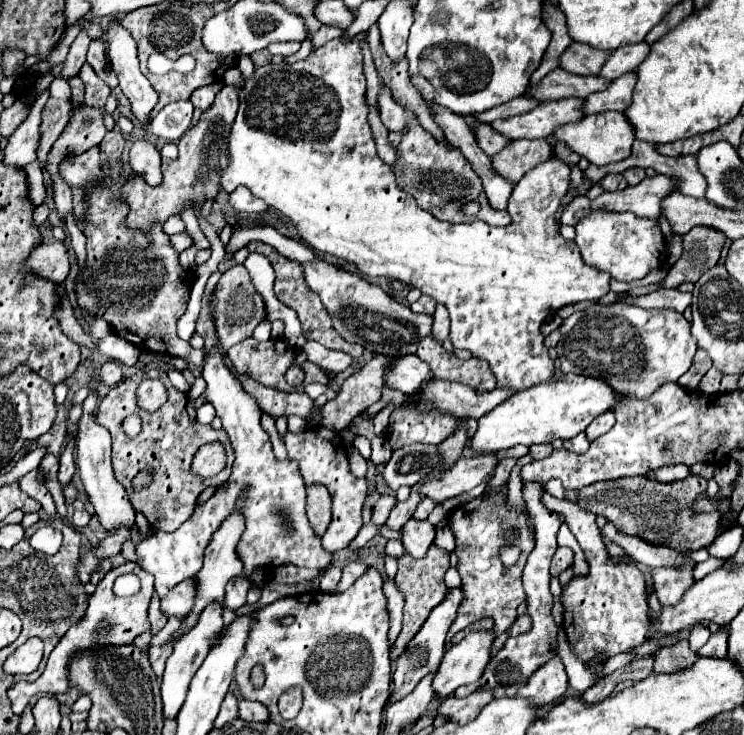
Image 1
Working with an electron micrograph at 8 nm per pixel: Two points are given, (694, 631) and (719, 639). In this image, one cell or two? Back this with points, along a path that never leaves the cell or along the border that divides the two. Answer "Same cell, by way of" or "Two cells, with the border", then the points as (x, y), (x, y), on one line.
Two cells, with the border (697, 653), (707, 643), (707, 640), (711, 637), (712, 634)

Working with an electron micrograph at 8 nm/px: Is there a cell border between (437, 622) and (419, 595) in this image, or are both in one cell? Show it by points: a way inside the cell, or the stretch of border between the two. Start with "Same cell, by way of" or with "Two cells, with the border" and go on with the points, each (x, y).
Two cells, with the border (397, 661), (399, 656), (407, 649), (409, 642), (413, 640), (417, 632), (423, 627), (433, 608), (436, 608), (443, 601), (448, 589)

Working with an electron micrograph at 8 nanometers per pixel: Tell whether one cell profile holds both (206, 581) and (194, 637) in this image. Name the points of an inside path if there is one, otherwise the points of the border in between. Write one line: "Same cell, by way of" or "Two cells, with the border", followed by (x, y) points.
Two cells, with the border (174, 639), (178, 639), (190, 627), (194, 627), (203, 608), (208, 607), (210, 603), (214, 602), (218, 602), (223, 608), (223, 619), (226, 627)

